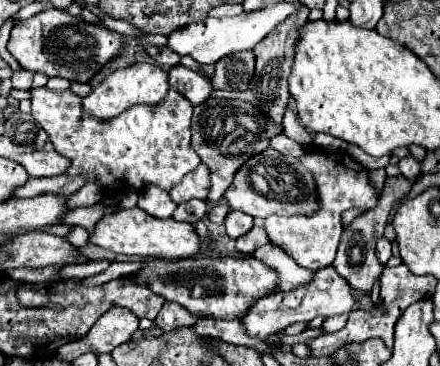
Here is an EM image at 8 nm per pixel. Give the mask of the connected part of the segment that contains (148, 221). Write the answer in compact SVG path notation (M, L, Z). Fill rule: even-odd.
M138 207L102 217L96 223L96 231L90 235L90 243L112 249L118 255L128 255L138 259L148 259L148 257L150 259L188 259L198 255L202 247L202 241L194 229L194 223L186 223L186 221L182 223L172 217L158 219Z

